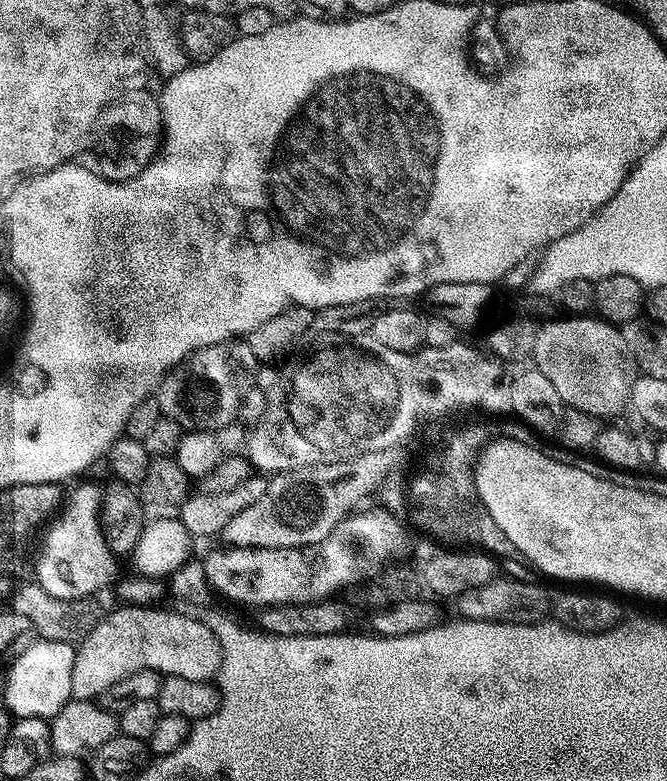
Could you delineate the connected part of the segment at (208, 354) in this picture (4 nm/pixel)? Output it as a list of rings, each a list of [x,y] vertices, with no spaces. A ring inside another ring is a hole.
[[[246,342],[215,344],[192,353],[160,383],[158,399],[161,417],[178,422],[184,432],[220,434],[223,428],[235,425],[240,415],[240,402],[246,391],[240,364],[256,363],[254,350]]]

